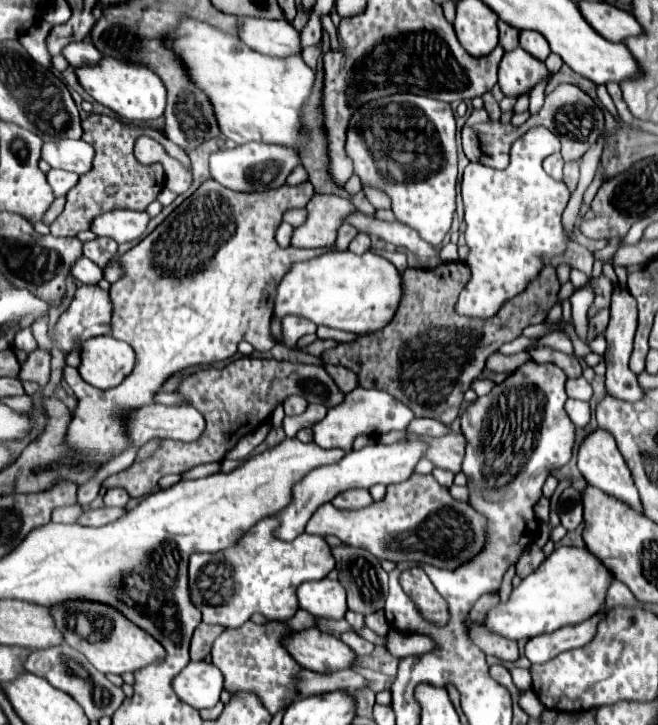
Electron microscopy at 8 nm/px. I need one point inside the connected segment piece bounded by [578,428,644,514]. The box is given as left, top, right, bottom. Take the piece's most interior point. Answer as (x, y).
(598, 459)

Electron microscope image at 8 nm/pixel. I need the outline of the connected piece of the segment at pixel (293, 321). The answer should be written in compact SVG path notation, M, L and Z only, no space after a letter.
M296 316L282 318L282 340L288 350L292 350L292 346L296 346L296 342L306 334L316 334L314 322L304 320L304 318L296 318Z

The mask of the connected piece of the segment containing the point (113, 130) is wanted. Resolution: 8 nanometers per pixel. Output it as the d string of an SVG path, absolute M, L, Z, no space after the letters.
M90 114L82 122L84 134L82 140L94 146L96 158L92 164L92 170L84 176L80 176L78 184L66 194L68 202L64 212L50 224L52 236L76 236L80 230L88 230L88 224L94 216L116 210L116 208L128 208L128 210L146 210L150 202L156 200L160 190L164 188L164 170L160 164L152 166L142 166L134 158L134 144L138 136L150 136L158 140L168 154L186 154L180 146L170 142L164 134L152 130L152 128L140 128L134 124L122 124L120 120L108 118L108 116L98 116Z

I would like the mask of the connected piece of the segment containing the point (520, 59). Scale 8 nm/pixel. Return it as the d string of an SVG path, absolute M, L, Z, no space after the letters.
M514 48L504 54L498 70L498 84L506 96L518 98L530 92L534 84L548 76L544 62L536 60L524 48Z

